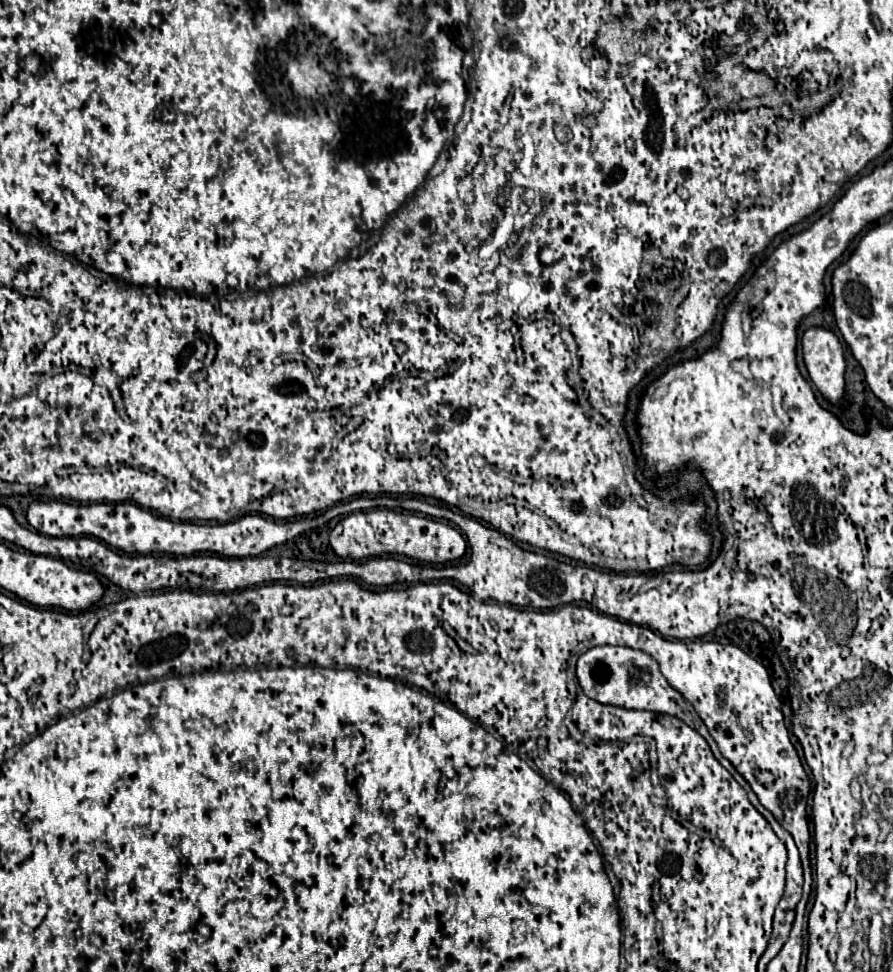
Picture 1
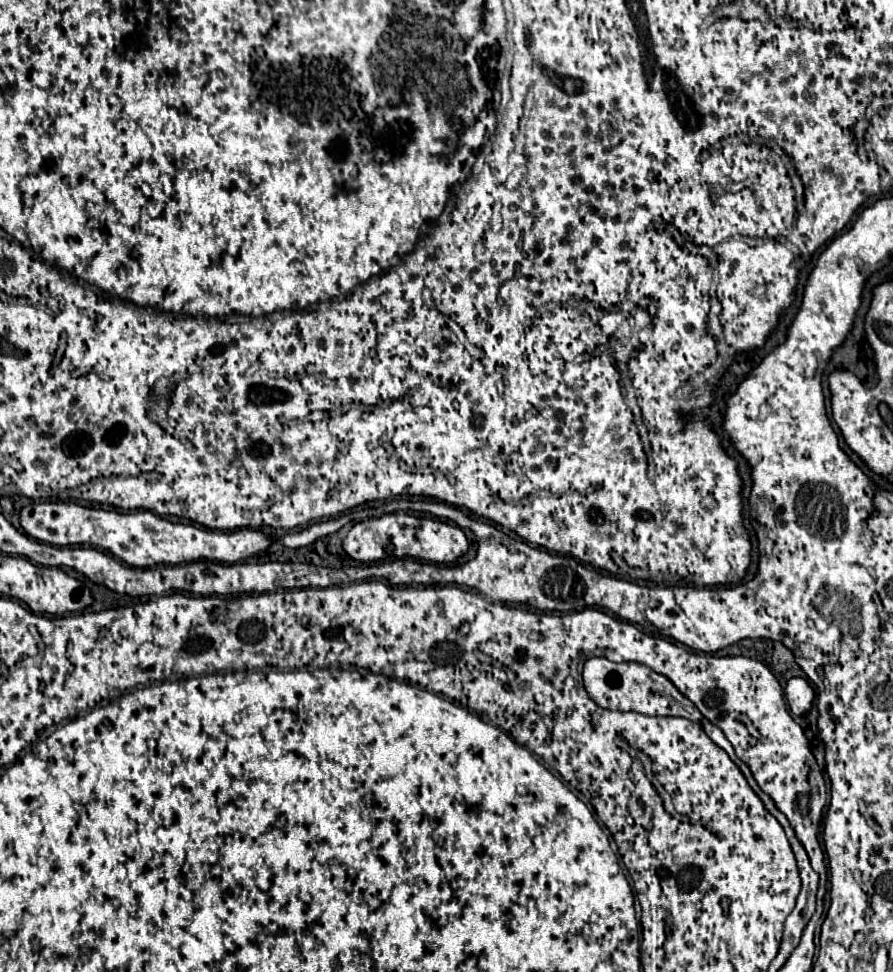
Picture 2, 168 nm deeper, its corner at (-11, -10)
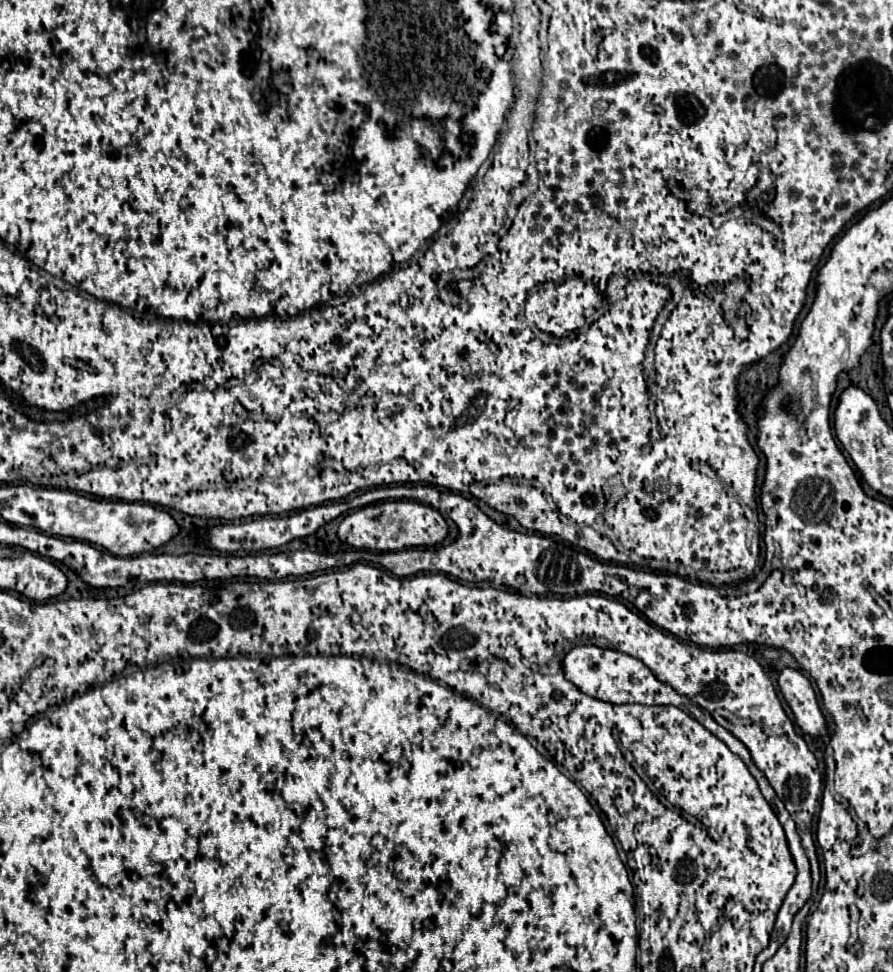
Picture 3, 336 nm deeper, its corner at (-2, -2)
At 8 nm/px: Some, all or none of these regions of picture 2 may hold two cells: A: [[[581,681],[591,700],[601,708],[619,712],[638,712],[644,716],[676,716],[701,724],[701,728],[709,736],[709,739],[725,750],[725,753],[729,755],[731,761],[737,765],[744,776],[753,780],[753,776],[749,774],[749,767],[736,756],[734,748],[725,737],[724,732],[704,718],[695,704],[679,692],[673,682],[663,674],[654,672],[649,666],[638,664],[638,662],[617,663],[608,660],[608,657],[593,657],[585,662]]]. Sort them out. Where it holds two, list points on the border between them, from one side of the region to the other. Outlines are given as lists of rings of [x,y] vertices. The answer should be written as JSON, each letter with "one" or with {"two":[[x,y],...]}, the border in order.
{"A":"one"}

